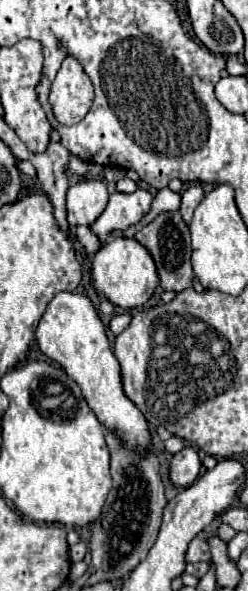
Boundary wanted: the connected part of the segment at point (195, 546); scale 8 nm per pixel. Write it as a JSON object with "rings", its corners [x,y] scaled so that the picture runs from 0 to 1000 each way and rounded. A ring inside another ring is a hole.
{"rings":[[[794,907],[762,917],[746,934],[746,951],[843,951],[851,934],[835,927],[835,914],[819,907]]]}

